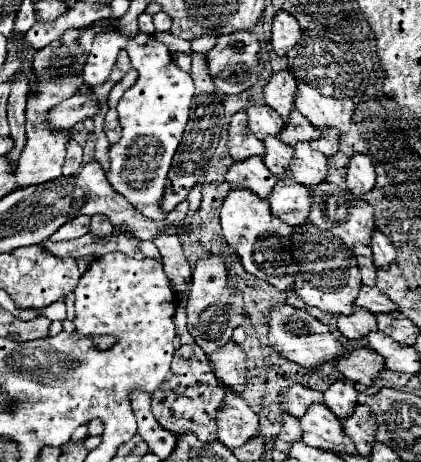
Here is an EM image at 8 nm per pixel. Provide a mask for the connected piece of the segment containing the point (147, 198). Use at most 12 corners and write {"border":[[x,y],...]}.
{"border":[[95,34],[83,70],[107,80],[121,49],[139,80],[116,107],[107,180],[159,204],[195,88],[167,46]]}

